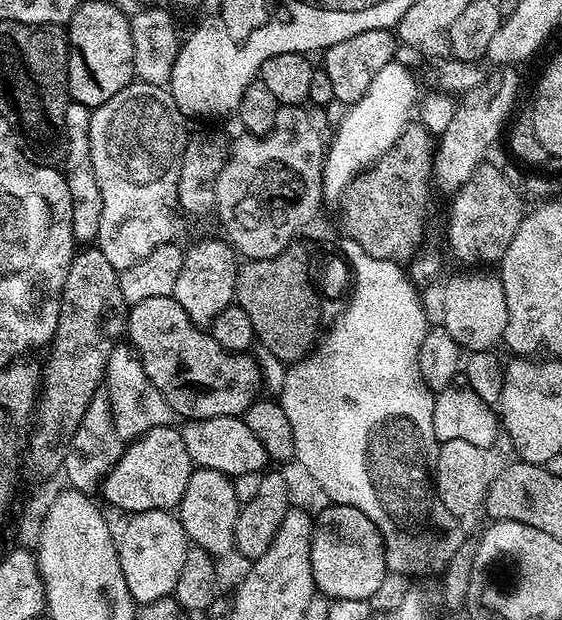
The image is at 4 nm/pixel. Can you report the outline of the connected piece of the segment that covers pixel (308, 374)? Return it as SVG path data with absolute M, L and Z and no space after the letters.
M359 245L351 250L351 261L353 271L363 276L360 282L355 283L359 290L367 295L364 298L363 306L356 307L351 313L340 312L336 316L336 321L332 323L331 330L328 333L326 330L322 334L321 340L312 348L311 352L288 368L291 370L283 377L283 394L278 394L277 400L285 411L285 419L289 419L289 427L293 427L297 461L303 464L304 471L323 488L323 493L328 497L326 499L328 502L357 507L357 511L364 513L375 524L383 535L383 550L387 556L388 570L392 573L406 575L414 575L413 573L435 575L446 568L450 560L453 559L454 553L465 545L465 539L463 539L462 531L459 530L460 518L447 513L436 493L428 462L427 465L423 462L423 448L426 447L427 440L430 442L435 436L433 431L435 393L423 381L418 365L418 351L421 350L422 341L425 339L429 328L427 313L423 310L423 305L419 302L418 295L415 294L417 292L416 286L408 280L404 270L396 262L383 261L380 257L370 257Z

